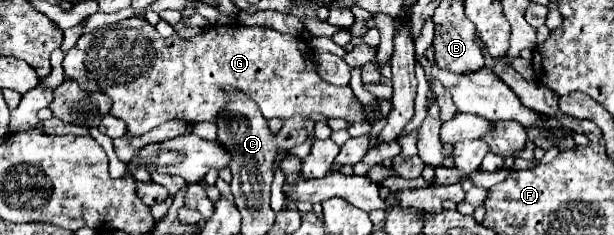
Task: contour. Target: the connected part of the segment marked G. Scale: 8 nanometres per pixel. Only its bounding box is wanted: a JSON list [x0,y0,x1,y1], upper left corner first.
[62,16,366,136]

